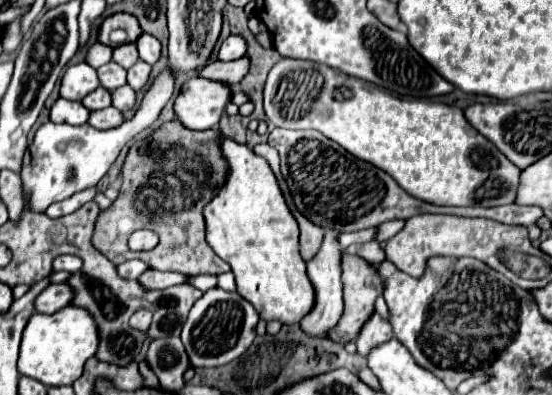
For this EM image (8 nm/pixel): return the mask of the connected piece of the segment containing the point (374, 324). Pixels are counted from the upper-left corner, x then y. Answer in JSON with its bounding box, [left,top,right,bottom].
[355,313,393,357]

